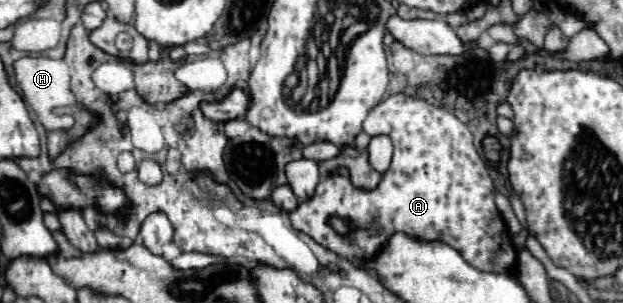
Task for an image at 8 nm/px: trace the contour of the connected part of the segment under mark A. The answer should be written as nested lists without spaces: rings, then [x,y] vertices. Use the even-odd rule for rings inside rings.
[[[391,95],[383,99],[363,121],[363,131],[367,135],[389,135],[393,141],[393,159],[391,167],[385,171],[383,181],[379,183],[377,189],[373,191],[359,191],[351,185],[343,185],[337,189],[337,173],[321,179],[317,185],[313,197],[309,201],[299,203],[295,211],[289,213],[291,225],[297,231],[307,233],[313,241],[319,245],[327,247],[329,251],[349,259],[349,261],[359,261],[359,259],[371,259],[381,247],[387,245],[387,239],[403,231],[411,237],[423,239],[423,241],[443,241],[449,247],[453,247],[461,257],[473,265],[475,269],[489,271],[489,273],[515,273],[515,249],[509,241],[505,241],[503,249],[503,223],[499,219],[499,211],[495,205],[495,185],[489,177],[489,171],[479,157],[471,131],[467,125],[463,125],[455,115],[447,113],[441,107],[429,105],[425,99],[415,99],[407,95]],[[331,215],[341,215],[349,217],[353,221],[353,227],[357,233],[349,233],[345,237],[337,235],[329,225],[327,219]]]

